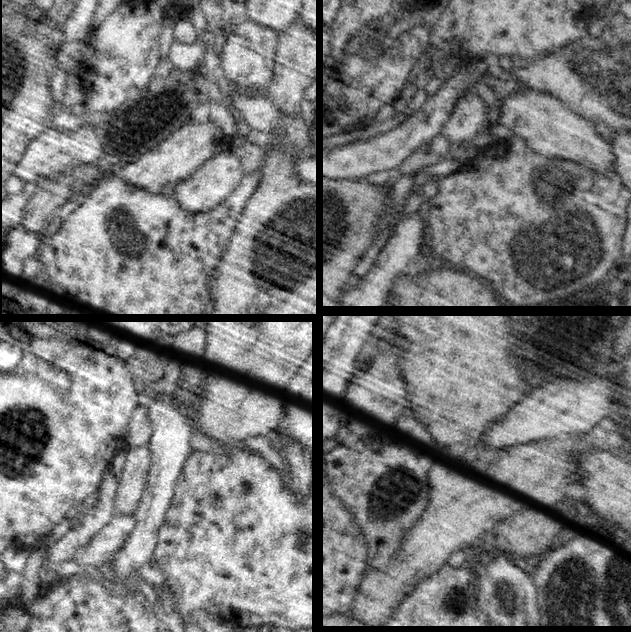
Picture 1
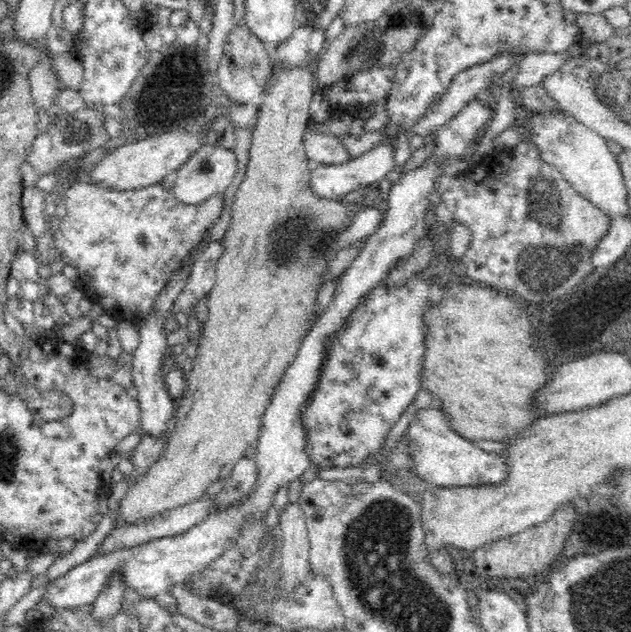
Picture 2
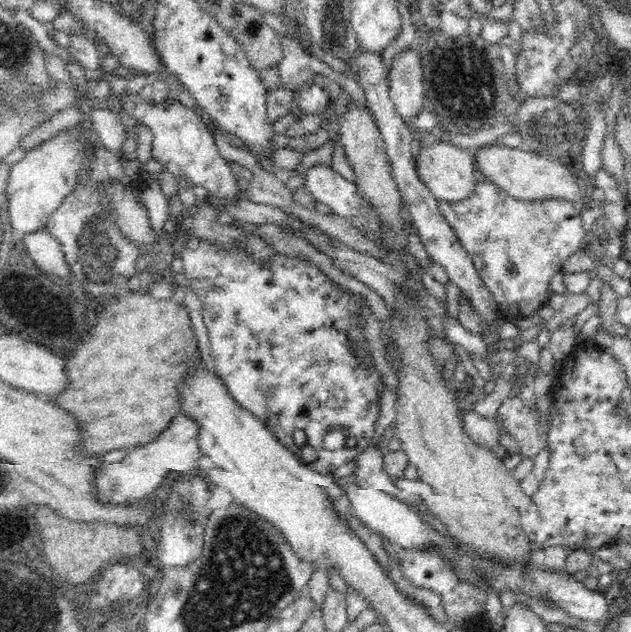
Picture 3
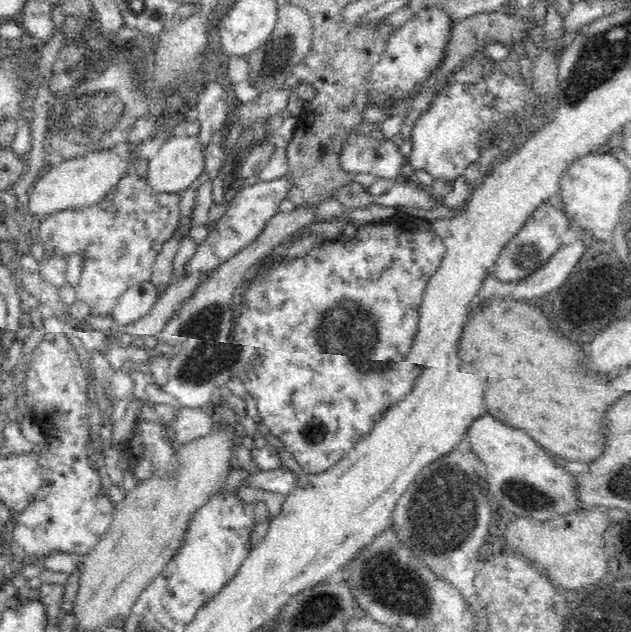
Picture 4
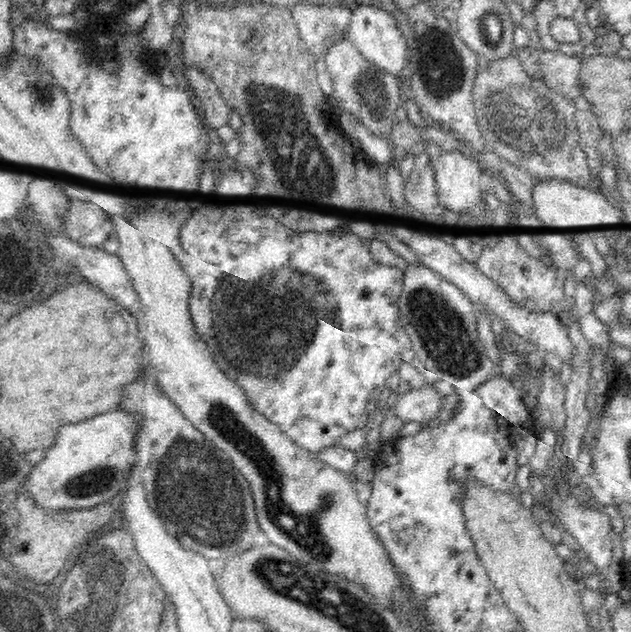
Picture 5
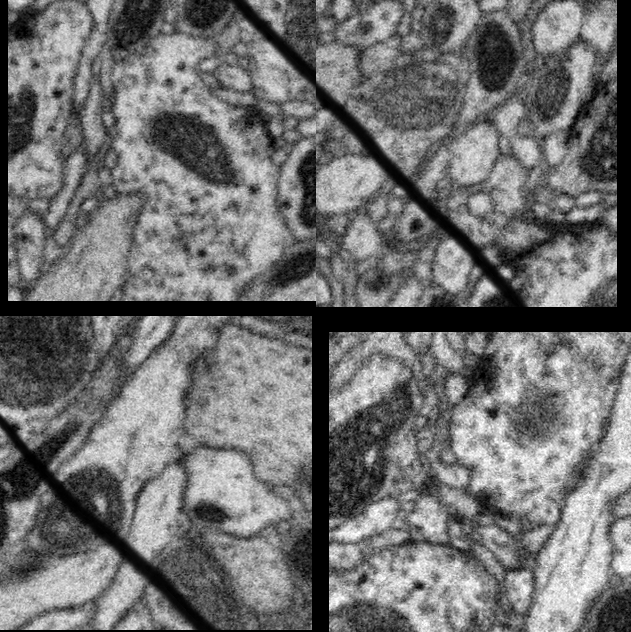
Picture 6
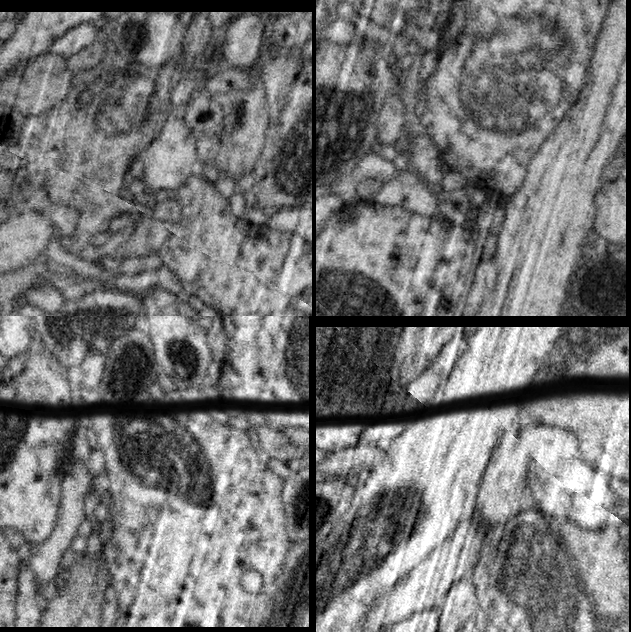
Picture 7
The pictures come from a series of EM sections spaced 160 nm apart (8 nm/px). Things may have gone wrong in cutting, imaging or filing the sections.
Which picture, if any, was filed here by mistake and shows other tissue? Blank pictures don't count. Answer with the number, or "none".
none

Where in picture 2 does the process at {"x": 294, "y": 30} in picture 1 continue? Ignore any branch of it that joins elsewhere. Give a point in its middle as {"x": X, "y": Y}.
{"x": 267, "y": 285}

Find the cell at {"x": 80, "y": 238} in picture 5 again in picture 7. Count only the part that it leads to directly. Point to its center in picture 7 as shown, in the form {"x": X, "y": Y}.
{"x": 485, "y": 275}

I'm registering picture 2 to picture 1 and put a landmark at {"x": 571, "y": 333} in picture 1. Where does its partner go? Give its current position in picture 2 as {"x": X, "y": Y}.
{"x": 569, "y": 328}

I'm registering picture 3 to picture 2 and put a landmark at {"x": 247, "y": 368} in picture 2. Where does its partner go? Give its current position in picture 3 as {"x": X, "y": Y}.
{"x": 393, "y": 369}

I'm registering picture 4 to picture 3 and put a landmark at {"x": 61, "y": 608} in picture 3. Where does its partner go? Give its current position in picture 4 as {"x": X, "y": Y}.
{"x": 573, "y": 610}

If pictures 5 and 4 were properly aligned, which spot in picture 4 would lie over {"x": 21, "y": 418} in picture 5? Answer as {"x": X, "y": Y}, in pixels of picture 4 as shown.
{"x": 612, "y": 438}

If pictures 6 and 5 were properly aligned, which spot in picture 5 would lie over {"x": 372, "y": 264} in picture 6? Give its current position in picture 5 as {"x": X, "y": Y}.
{"x": 580, "y": 277}

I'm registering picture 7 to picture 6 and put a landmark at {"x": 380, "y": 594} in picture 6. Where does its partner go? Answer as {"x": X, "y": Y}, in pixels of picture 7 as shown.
{"x": 355, "y": 265}

